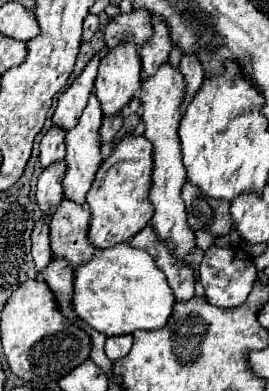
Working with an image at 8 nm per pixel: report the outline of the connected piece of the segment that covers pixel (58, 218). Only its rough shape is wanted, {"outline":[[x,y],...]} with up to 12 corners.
{"outline":[[61,199],[51,217],[51,251],[73,267],[89,261],[89,213]]}

